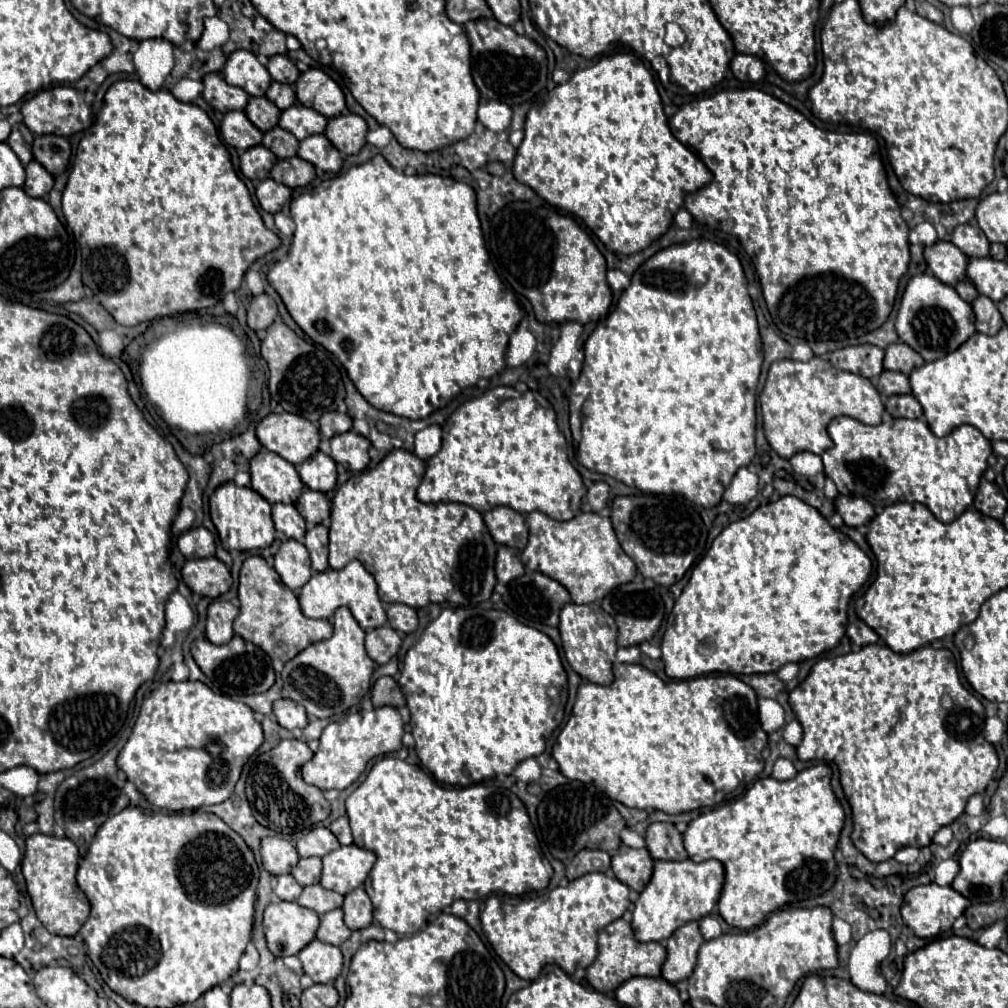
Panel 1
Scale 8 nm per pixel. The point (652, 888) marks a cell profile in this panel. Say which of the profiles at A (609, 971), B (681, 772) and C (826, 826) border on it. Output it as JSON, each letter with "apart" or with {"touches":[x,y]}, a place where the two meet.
{"A":{"touches":[641,941]},"B":"apart","C":{"touches":[723,877]}}

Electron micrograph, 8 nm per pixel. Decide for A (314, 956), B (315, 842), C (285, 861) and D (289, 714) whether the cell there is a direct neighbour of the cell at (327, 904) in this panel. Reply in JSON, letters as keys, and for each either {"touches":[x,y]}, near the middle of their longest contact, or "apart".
{"A":"apart","B":"apart","C":"apart","D":"apart"}

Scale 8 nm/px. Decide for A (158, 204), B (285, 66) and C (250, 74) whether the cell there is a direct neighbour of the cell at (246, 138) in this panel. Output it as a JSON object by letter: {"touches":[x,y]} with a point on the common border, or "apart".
{"A":{"touches":[221,138]},"B":"apart","C":"apart"}

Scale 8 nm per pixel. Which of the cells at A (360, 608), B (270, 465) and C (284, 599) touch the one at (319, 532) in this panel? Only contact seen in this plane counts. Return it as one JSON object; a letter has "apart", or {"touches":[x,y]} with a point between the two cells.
{"A":{"touches":[322,570]},"B":"apart","C":"apart"}

